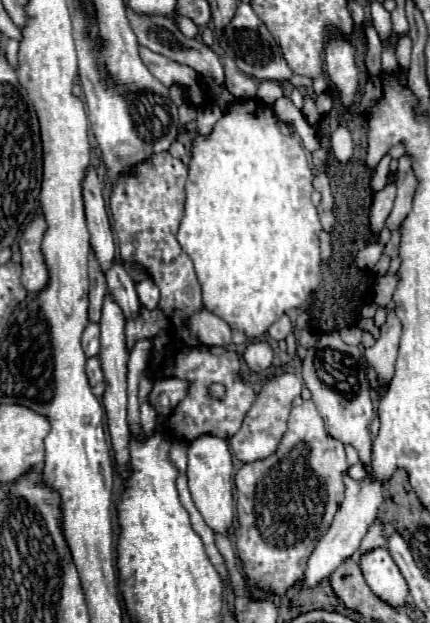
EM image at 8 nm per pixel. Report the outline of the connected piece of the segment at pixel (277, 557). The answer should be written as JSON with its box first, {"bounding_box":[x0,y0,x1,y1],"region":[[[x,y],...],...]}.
{"bounding_box":[234,400,348,596],"region":[[[306,400],[302,406],[292,408],[290,418],[288,418],[288,430],[278,450],[264,460],[244,464],[236,472],[234,476],[234,484],[238,490],[238,496],[236,496],[238,528],[234,532],[236,550],[238,550],[238,558],[242,562],[246,576],[258,588],[282,596],[286,594],[290,586],[294,586],[304,576],[304,564],[308,556],[318,544],[318,538],[322,538],[326,530],[330,528],[332,518],[344,500],[342,474],[346,470],[348,470],[348,464],[346,464],[344,446],[338,440],[332,440],[332,436],[328,436],[314,402]]]}

